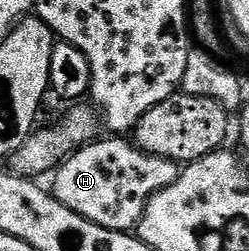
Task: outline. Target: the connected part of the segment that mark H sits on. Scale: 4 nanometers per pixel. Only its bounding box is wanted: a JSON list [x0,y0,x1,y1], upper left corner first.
[52,135,180,233]

